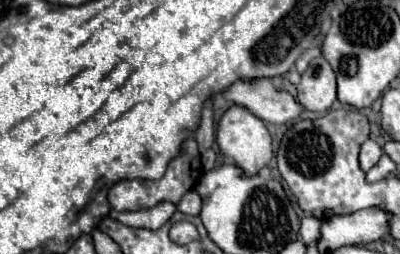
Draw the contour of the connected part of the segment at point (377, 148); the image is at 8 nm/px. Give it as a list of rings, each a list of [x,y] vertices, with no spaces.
[[[367,139],[367,141],[363,143],[363,147],[361,147],[361,153],[359,153],[361,169],[363,169],[363,171],[369,171],[369,169],[379,161],[381,155],[383,155],[381,145],[379,145],[377,141],[373,141],[373,139]]]

